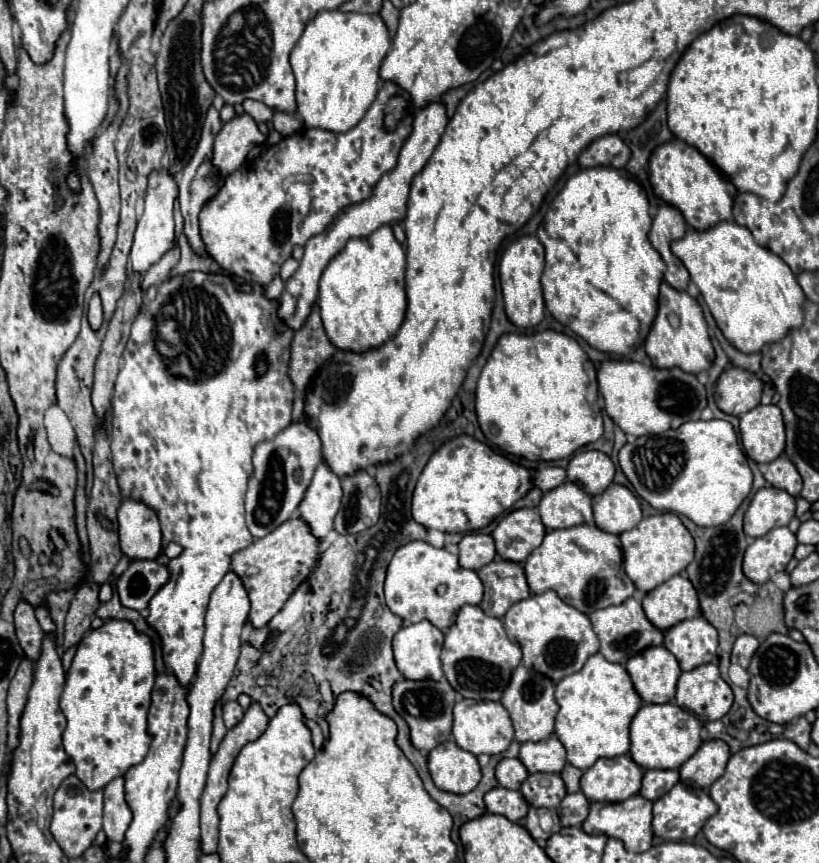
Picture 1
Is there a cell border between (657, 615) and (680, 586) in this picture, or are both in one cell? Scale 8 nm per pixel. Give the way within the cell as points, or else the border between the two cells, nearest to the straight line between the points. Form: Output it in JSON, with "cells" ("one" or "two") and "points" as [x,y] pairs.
{"cells":"one","points":[[660,592]]}

